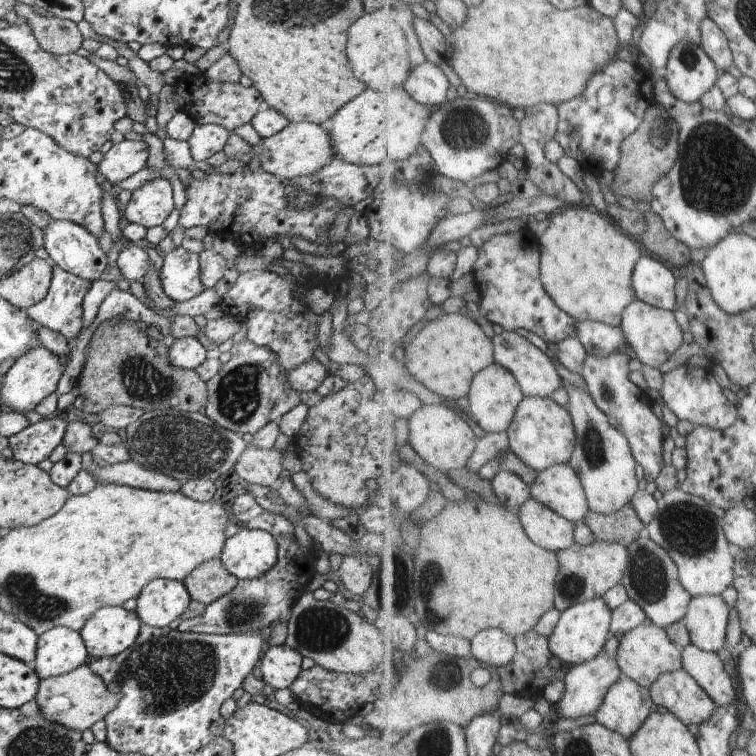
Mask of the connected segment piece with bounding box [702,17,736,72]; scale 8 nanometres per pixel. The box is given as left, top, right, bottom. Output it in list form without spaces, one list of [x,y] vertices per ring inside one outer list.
[[[712,18],[706,19],[702,27],[703,45],[708,54],[719,64],[725,72],[736,65],[735,54],[728,35]]]

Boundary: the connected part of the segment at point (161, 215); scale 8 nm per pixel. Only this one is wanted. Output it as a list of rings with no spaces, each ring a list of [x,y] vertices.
[[[162,177],[149,181],[133,191],[124,208],[126,220],[145,229],[160,226],[173,209],[170,181]]]

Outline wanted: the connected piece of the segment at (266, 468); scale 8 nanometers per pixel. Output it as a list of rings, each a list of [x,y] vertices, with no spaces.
[[[251,442],[238,457],[234,469],[247,483],[275,487],[283,469],[282,461],[282,452],[278,449],[264,450]]]

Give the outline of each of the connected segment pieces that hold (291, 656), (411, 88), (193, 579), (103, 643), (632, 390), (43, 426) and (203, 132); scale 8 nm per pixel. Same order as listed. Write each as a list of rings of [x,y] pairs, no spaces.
[[[286,644],[270,646],[261,657],[261,679],[272,691],[289,688],[302,670],[303,656]]]
[[[428,60],[416,67],[405,87],[416,100],[437,109],[448,102],[452,82],[440,65]]]
[[[214,557],[194,569],[184,578],[182,584],[192,600],[208,606],[212,601],[230,592],[238,581],[239,579],[224,568],[221,559]]]
[[[120,606],[96,610],[79,630],[90,657],[113,657],[134,644],[141,620],[134,611]]]
[[[617,351],[616,355],[601,359],[599,356],[587,360],[583,375],[596,402],[613,418],[614,425],[625,431],[631,440],[636,458],[646,470],[647,482],[657,482],[666,468],[666,434],[664,420],[654,410],[655,401],[630,378],[630,359],[633,352]]]
[[[61,416],[40,419],[24,430],[9,437],[13,458],[26,464],[37,465],[52,454],[52,450],[63,442],[68,422]]]
[[[216,123],[197,124],[191,137],[187,140],[192,158],[198,165],[202,165],[210,156],[224,148],[229,136],[229,130],[222,125]]]

